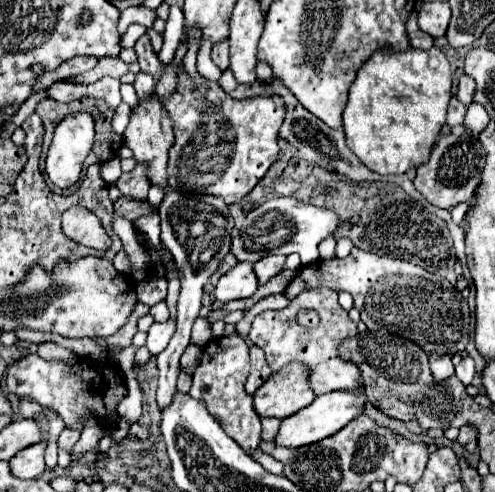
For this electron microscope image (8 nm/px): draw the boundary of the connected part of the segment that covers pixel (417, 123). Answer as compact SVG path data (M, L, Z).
M410 47L404 53L388 53L386 49L374 53L360 67L342 113L348 147L370 171L380 175L420 167L428 161L446 123L450 87L452 69L438 47L430 51Z

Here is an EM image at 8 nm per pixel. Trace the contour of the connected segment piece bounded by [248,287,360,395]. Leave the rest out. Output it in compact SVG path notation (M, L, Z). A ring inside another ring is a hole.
M306 289L298 297L292 299L292 303L286 309L280 311L266 311L260 313L250 329L250 341L264 349L266 361L272 367L272 371L284 367L290 361L302 361L312 369L310 385L316 395L324 395L328 391L356 391L360 389L360 369L352 363L338 361L336 349L344 337L356 335L356 323L348 317L348 311L344 311L338 303L338 293L332 289ZM302 309L312 309L320 317L320 325L316 329L302 327L296 317Z

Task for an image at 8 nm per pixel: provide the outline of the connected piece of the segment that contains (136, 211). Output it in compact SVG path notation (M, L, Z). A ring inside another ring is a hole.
M120 197L116 203L114 203L114 211L124 215L126 219L130 221L136 221L138 217L146 215L152 211L152 207L148 203L140 203L140 201L130 201L128 197Z

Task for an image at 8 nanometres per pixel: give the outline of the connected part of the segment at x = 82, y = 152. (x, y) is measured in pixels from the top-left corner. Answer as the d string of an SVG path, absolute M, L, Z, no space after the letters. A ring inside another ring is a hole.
M76 113L56 127L50 155L46 159L46 173L50 181L68 189L82 177L82 161L94 143L94 119L88 113Z

